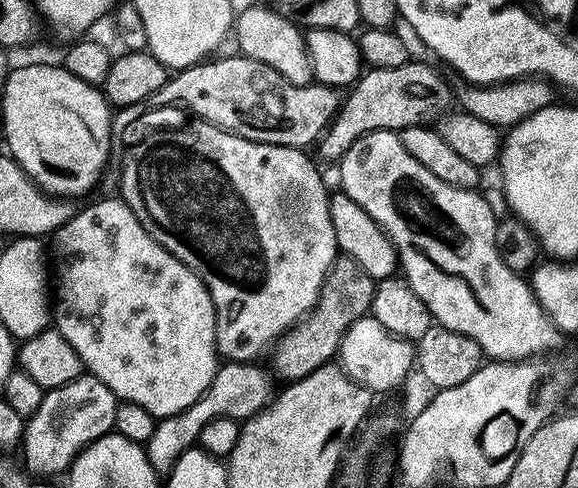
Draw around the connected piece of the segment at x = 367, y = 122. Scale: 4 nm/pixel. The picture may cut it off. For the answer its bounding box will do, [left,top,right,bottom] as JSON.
[320,59,450,162]

